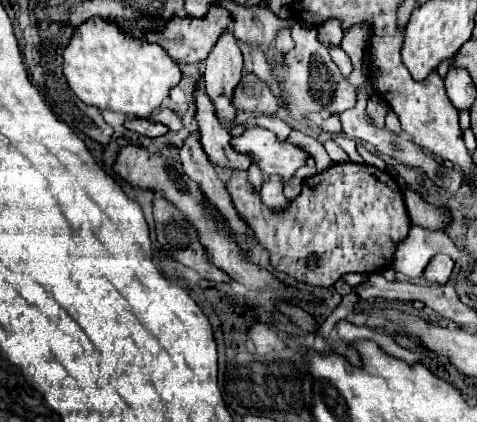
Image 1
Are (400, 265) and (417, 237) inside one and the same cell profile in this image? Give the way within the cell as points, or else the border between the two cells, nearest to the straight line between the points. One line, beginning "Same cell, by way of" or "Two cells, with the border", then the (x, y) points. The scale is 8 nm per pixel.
Same cell, by way of (404, 265)

